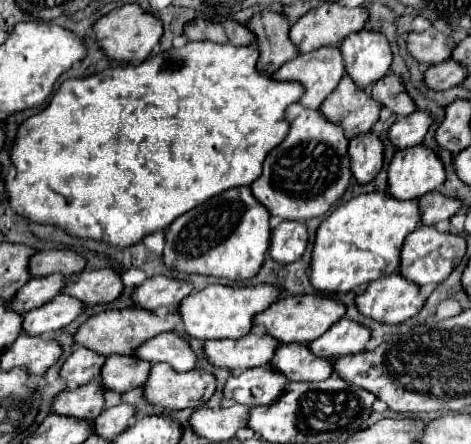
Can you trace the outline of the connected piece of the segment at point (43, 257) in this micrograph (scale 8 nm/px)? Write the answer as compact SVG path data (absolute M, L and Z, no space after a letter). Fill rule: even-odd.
M67 249L39 251L31 259L31 275L33 277L45 277L51 273L73 275L73 273L81 273L85 265L87 265L85 257L75 251L67 251Z

